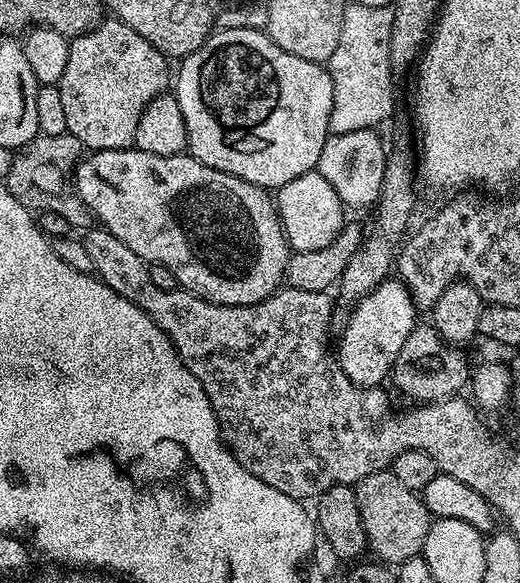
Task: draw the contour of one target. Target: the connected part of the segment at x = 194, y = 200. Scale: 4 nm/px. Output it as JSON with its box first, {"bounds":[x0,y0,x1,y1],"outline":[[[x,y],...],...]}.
{"bounds":[75,146,291,306],"outline":[[[136,146],[120,148],[119,150],[93,150],[76,166],[75,191],[79,199],[89,207],[90,213],[95,217],[96,223],[100,227],[115,234],[115,238],[119,238],[119,242],[127,242],[127,246],[131,246],[131,250],[135,250],[135,254],[139,254],[139,258],[143,258],[146,265],[167,266],[167,270],[171,270],[171,274],[175,274],[178,285],[186,292],[194,292],[195,295],[202,296],[204,300],[210,300],[216,304],[247,306],[248,304],[263,302],[282,287],[291,249],[277,213],[274,197],[266,189],[255,186],[243,178],[235,178],[231,174],[220,172],[203,162],[199,162],[192,154],[160,156],[159,154],[144,152]]]}

